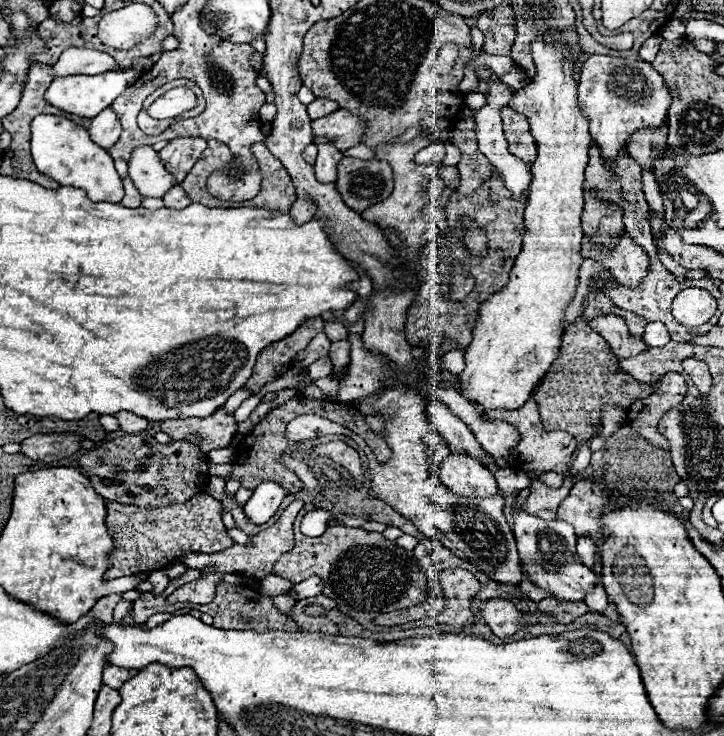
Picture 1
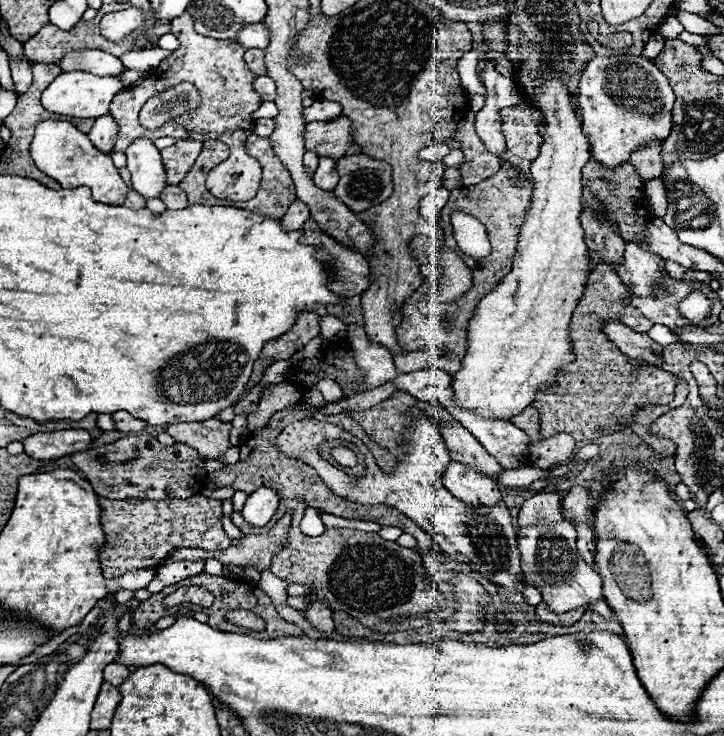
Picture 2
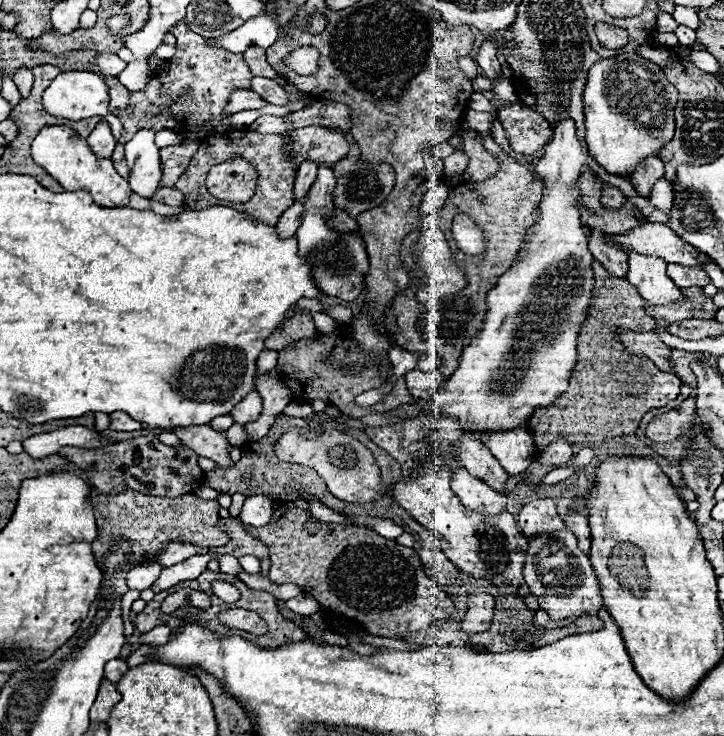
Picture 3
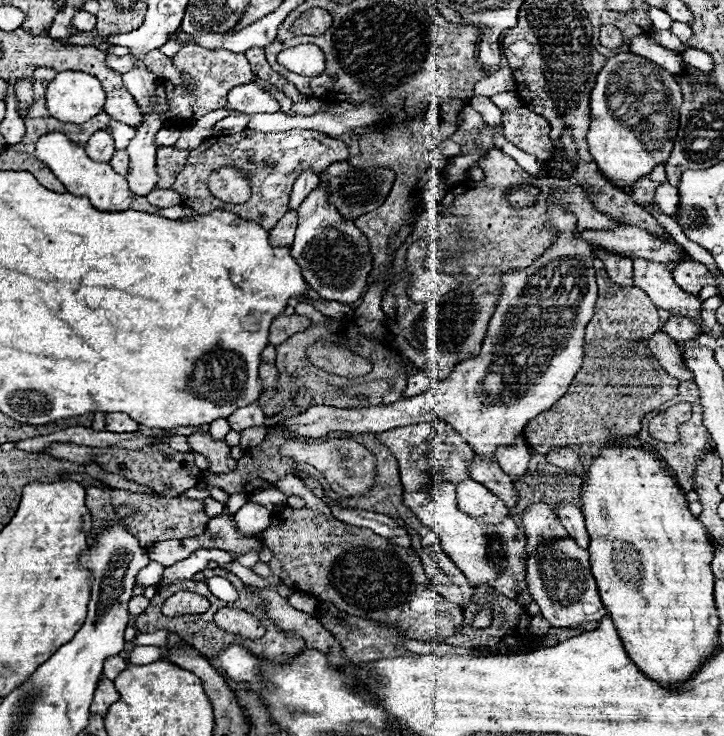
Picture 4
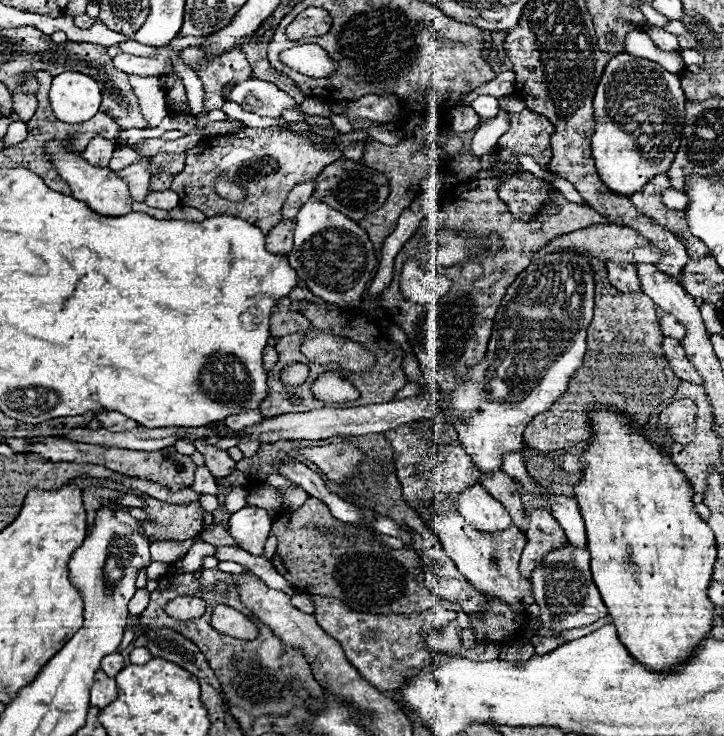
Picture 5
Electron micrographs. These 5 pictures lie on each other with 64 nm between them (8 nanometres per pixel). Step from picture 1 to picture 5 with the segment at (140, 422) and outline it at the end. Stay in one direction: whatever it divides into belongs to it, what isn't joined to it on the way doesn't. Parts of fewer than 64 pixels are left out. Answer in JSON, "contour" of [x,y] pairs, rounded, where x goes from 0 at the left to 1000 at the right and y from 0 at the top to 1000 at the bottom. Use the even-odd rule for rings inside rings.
{"contour":[[[135,560],[133,568],[138,571],[141,582],[146,582],[152,587],[174,587],[174,584],[191,579],[185,571],[177,571],[174,565],[169,565],[163,560]]]}

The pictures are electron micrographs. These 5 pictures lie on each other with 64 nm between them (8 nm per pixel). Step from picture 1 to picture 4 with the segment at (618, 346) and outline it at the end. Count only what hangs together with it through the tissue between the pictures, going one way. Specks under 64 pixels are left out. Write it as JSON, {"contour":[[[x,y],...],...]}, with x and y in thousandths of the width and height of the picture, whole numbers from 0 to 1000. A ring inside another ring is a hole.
{"contour":[[[906,451],[898,462],[892,462],[892,467],[898,470],[901,481],[906,484],[906,489],[914,495],[914,500],[925,511],[931,511],[936,516],[948,516],[948,519],[953,519],[959,514],[953,500],[945,497],[942,473],[925,457],[920,457],[920,451]]]}

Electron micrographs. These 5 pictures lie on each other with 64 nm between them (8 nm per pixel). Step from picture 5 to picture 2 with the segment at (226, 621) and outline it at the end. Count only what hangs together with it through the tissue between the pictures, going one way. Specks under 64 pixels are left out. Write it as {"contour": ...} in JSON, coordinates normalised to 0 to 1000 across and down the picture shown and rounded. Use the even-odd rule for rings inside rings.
{"contour":[[[318,829],[312,834],[312,842],[318,842],[318,848],[345,853],[351,859],[362,859],[362,853],[365,853],[365,842],[345,829]]]}

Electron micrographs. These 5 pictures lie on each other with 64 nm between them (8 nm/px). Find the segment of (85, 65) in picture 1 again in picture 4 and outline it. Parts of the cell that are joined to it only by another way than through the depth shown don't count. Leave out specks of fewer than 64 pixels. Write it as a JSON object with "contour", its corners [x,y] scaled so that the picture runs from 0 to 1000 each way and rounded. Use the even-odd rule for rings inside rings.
{"contour":[[[149,73],[146,87],[149,87],[155,95],[171,101],[171,98],[188,92],[188,79],[185,79],[182,73],[177,73],[177,76],[157,76],[157,73]]]}

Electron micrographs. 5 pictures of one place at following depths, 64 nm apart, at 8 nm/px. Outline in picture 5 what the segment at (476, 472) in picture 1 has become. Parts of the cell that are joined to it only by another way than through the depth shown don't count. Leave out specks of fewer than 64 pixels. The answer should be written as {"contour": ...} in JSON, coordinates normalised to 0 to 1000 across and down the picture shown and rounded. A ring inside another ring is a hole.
{"contour":[[[663,658],[635,671],[633,696],[646,712],[666,723],[693,723],[693,717],[707,712],[696,688],[682,679]]]}

